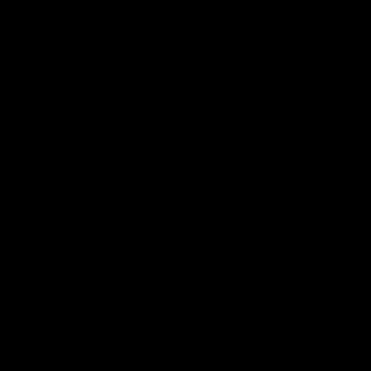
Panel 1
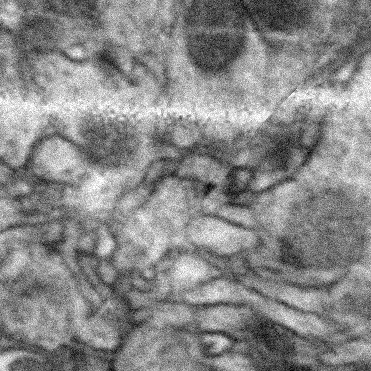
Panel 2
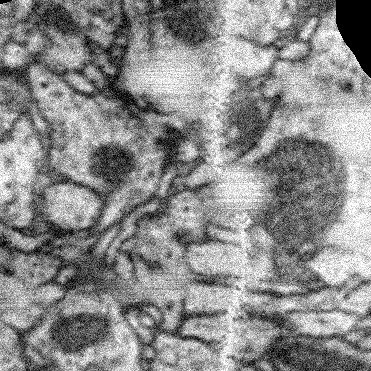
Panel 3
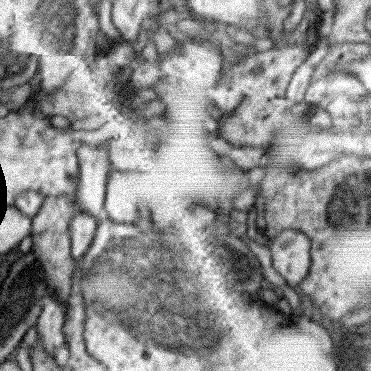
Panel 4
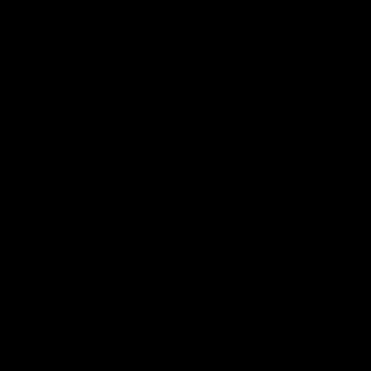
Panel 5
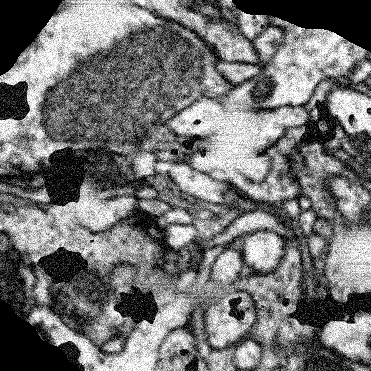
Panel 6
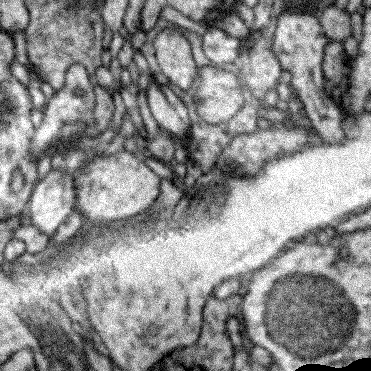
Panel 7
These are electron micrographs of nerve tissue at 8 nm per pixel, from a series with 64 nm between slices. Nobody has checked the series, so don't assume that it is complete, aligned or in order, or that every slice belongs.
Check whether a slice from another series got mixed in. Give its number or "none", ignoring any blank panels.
7

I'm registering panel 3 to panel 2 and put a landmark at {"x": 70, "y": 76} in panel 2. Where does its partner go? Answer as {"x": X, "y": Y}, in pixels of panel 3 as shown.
{"x": 82, "y": 109}

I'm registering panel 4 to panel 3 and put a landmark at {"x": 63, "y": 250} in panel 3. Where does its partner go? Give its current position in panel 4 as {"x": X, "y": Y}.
{"x": 137, "y": 34}

